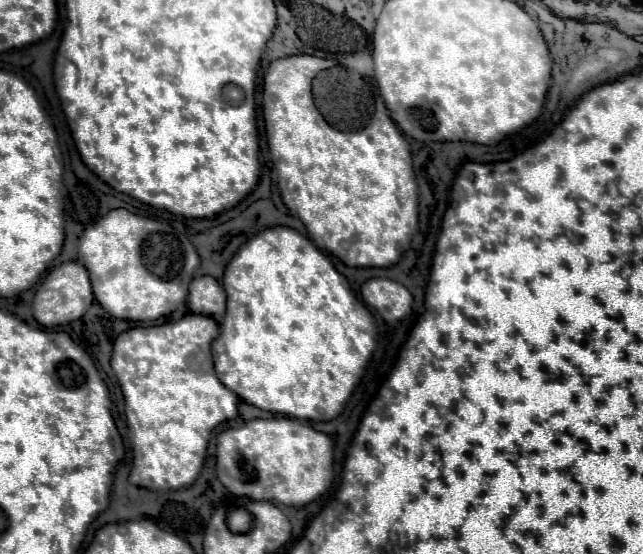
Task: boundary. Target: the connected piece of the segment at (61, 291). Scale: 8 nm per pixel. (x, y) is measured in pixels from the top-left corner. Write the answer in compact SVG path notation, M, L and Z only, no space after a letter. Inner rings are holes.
M68 261L68 263L62 263L58 267L54 267L48 273L48 277L44 279L44 283L40 285L40 289L34 295L32 311L34 311L34 319L44 327L68 325L76 319L80 319L94 300L94 293L92 293L92 287L90 287L86 267L82 267L76 261Z

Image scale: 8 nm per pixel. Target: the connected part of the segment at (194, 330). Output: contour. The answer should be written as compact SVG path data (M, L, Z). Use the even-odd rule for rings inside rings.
M188 313L178 321L168 321L154 327L134 327L120 333L114 341L110 365L114 375L118 377L126 401L124 413L128 423L128 441L134 453L133 467L128 477L132 485L150 491L190 487L196 481L204 463L204 453L212 429L238 415L238 397L230 389L226 389L214 373L210 345L216 335L218 323L214 319Z

